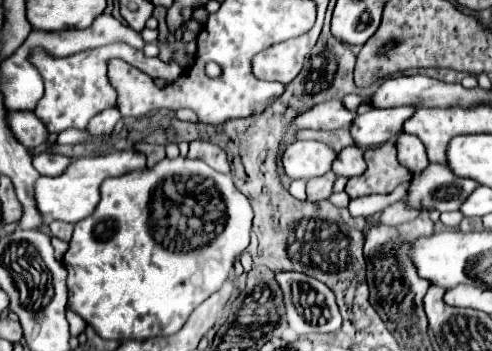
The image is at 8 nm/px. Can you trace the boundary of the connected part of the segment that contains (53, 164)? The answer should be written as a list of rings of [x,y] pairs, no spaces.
[[[47,152],[47,154],[39,154],[33,158],[33,166],[39,174],[43,176],[59,176],[65,172],[65,168],[69,166],[71,158],[69,156],[61,156],[61,154],[53,154],[53,152]]]

